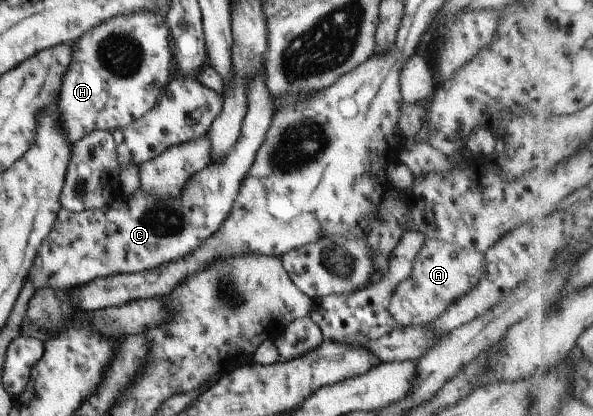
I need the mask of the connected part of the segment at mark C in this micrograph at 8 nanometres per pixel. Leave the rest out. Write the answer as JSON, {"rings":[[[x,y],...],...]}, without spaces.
{"rings":[[[262,71],[251,77],[247,99],[241,135],[235,146],[221,161],[210,162],[190,177],[179,197],[158,199],[144,195],[138,188],[129,196],[119,193],[104,209],[70,213],[60,207],[28,271],[27,278],[33,288],[70,290],[95,278],[150,270],[198,248],[198,244],[204,242],[228,216],[240,183],[270,126],[273,110]]]}

